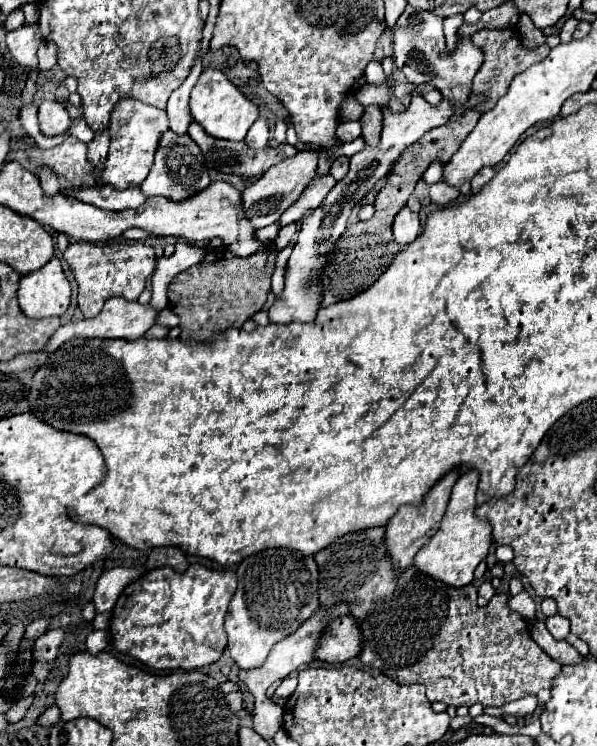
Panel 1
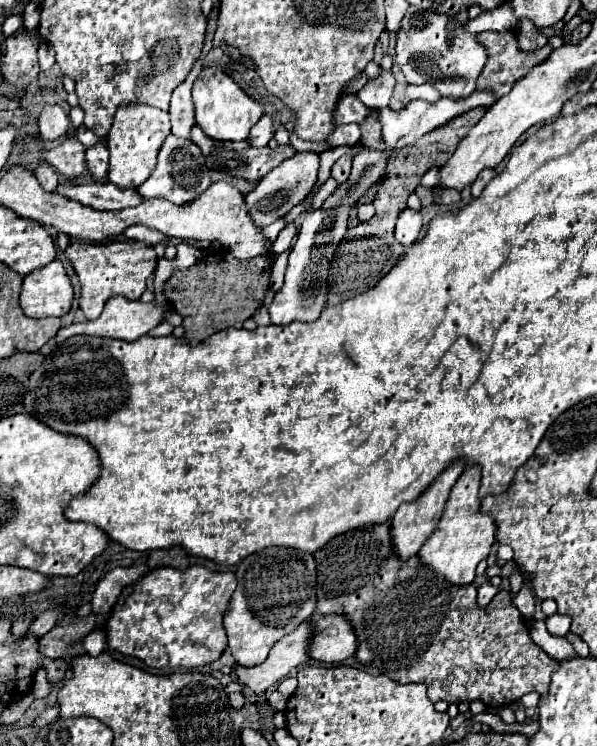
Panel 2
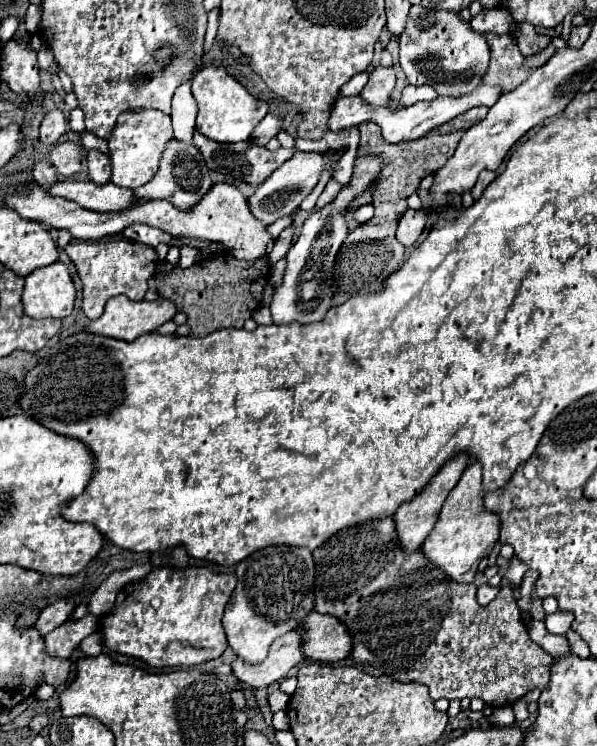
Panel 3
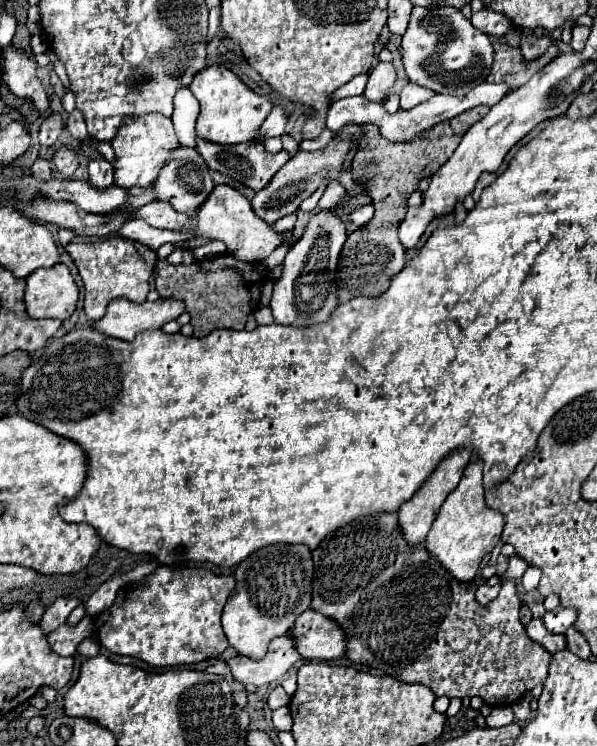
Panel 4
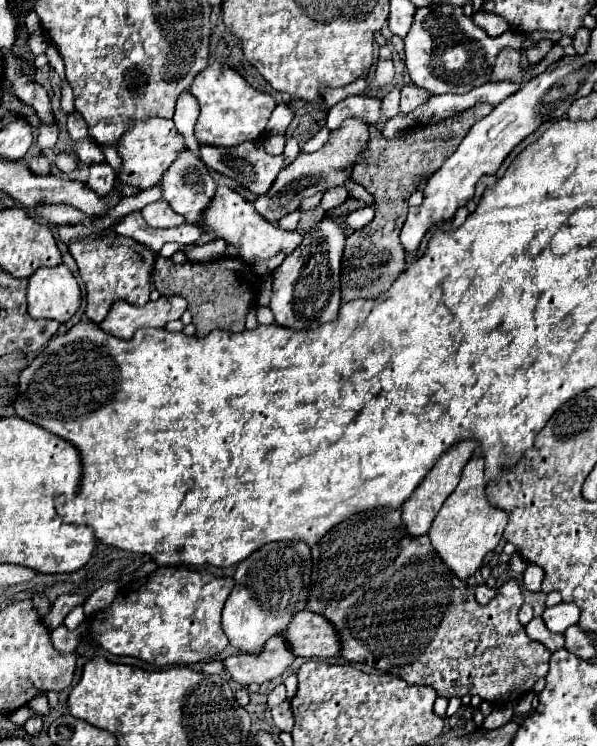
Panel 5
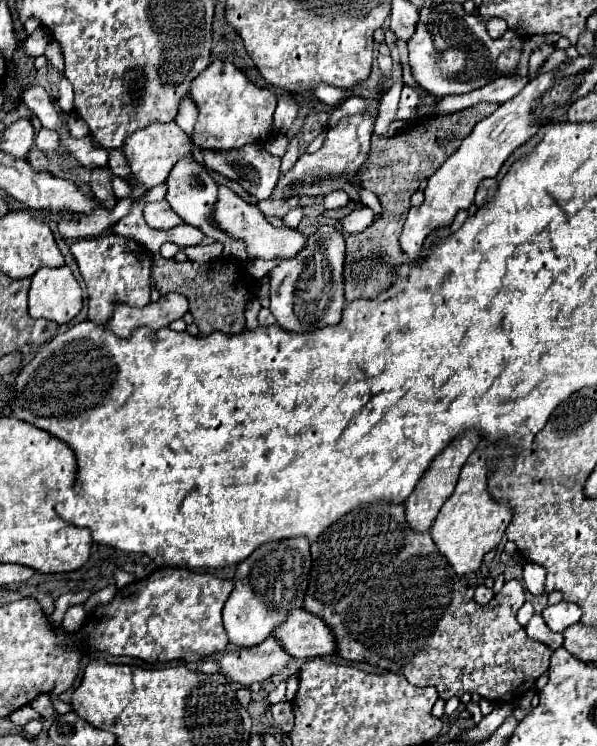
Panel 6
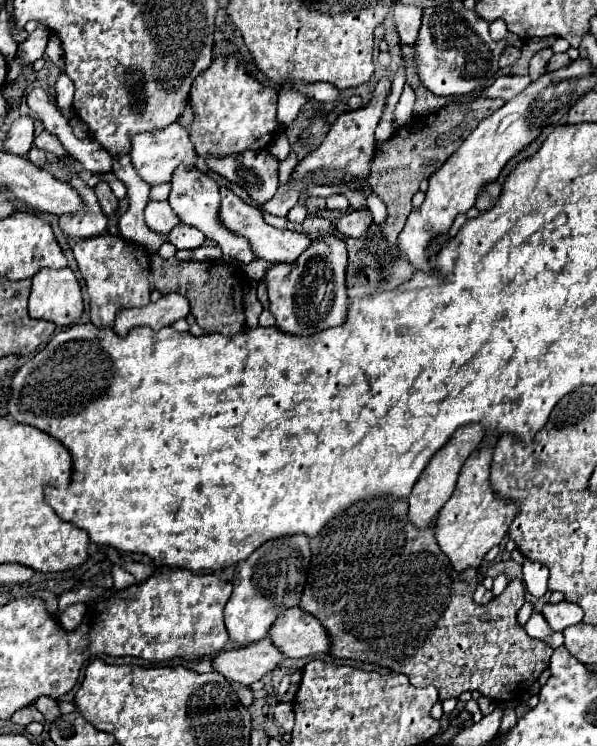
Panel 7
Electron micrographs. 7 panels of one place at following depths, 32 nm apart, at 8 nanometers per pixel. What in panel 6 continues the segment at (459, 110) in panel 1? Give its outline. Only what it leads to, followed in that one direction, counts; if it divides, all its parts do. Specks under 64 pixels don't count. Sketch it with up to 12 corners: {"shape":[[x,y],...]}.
{"shape":[[462,4],[422,8],[408,44],[434,96],[488,84],[518,32],[490,38]]}

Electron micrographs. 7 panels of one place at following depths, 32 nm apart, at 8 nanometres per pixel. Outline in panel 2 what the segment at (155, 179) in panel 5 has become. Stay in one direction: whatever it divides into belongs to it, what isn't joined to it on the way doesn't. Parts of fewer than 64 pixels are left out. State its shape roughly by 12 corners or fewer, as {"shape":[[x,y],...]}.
{"shape":[[124,104],[106,182],[138,188],[170,134],[168,112]]}

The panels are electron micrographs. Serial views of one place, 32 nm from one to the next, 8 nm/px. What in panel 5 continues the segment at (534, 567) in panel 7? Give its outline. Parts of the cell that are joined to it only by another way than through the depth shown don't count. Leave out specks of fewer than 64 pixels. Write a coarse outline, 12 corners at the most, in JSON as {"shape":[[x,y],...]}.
{"shape":[[528,564],[522,586],[530,592],[540,590],[542,568]]}

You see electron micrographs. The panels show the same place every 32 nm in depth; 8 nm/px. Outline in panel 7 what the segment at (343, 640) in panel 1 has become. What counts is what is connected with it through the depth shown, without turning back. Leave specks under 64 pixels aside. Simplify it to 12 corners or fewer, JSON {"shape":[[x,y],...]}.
{"shape":[[286,610],[270,638],[288,658],[330,652],[322,622]]}

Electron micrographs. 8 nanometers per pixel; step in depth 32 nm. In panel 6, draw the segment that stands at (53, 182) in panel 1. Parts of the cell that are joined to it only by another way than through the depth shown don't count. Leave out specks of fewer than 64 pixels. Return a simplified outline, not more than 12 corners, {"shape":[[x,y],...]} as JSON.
{"shape":[[40,150],[32,152],[28,162],[34,170],[48,170],[48,158]]}

